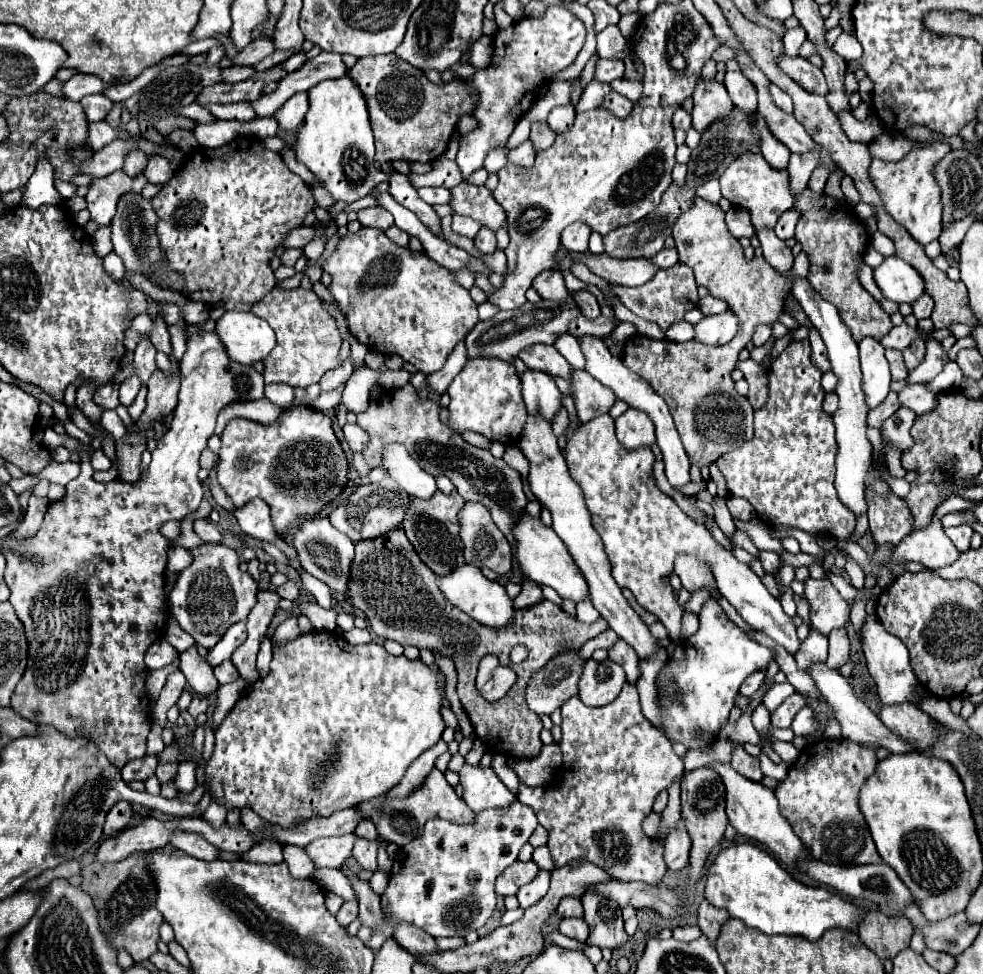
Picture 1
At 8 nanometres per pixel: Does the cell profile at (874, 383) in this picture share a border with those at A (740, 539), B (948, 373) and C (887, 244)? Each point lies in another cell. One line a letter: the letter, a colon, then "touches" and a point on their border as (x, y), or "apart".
A: apart
B: apart
C: apart

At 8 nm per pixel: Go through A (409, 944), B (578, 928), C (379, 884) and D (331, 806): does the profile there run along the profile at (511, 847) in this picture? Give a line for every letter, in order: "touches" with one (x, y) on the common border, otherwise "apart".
A: touches (414, 927)
B: apart
C: touches (387, 885)
D: apart

